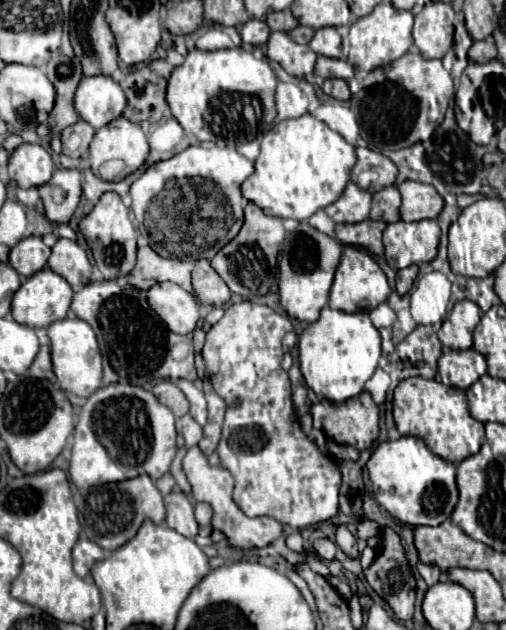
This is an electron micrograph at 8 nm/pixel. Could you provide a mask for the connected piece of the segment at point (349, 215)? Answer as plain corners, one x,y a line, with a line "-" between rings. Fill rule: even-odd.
350,182
342,196
324,210
336,224
356,224
368,218
370,200
372,200
370,192
364,192
362,188

